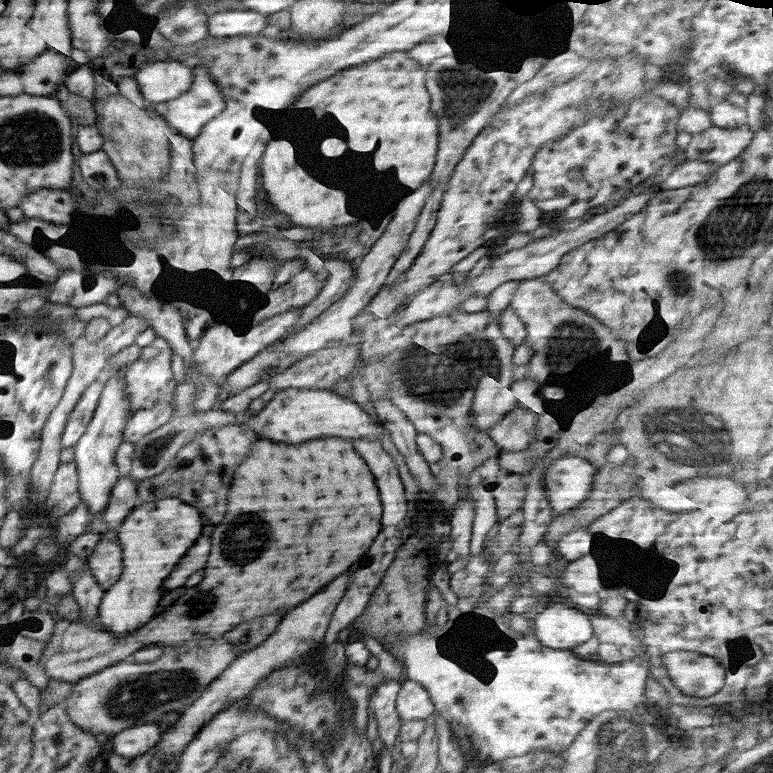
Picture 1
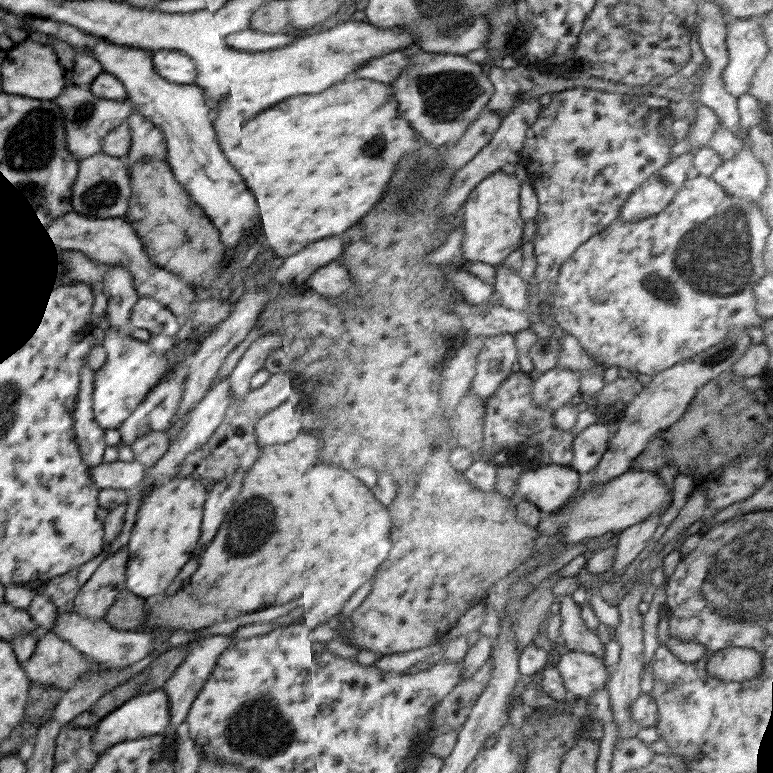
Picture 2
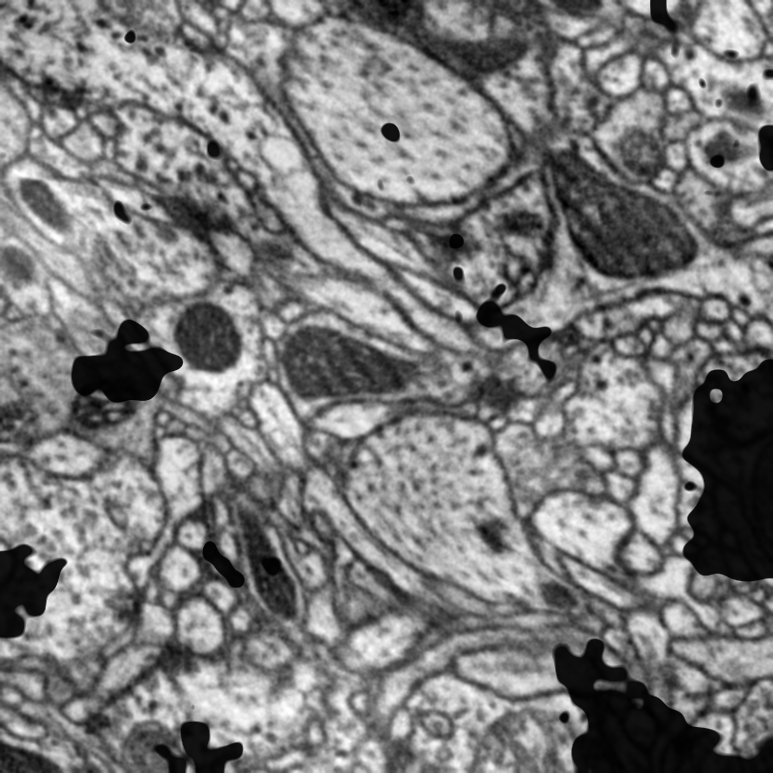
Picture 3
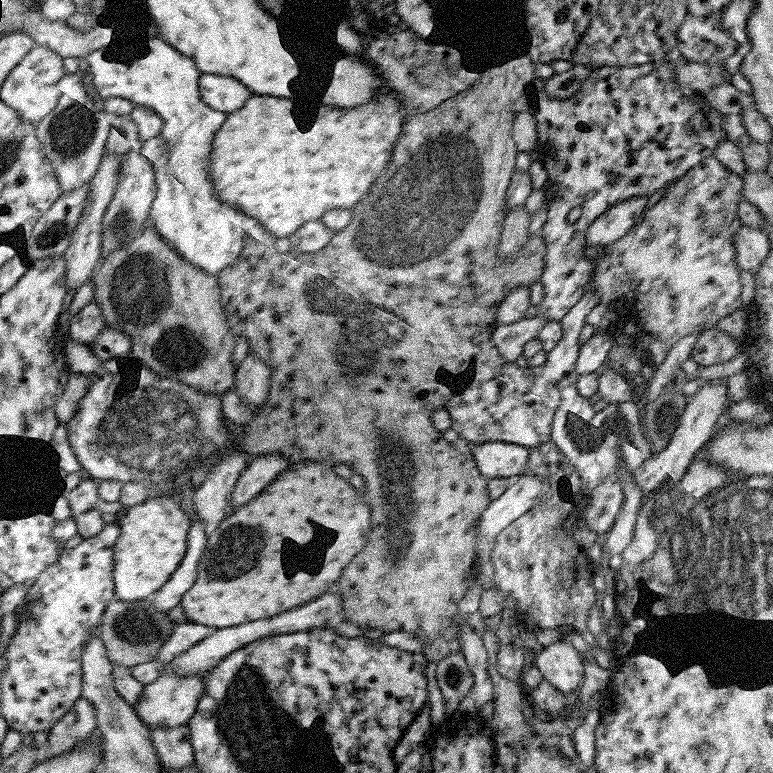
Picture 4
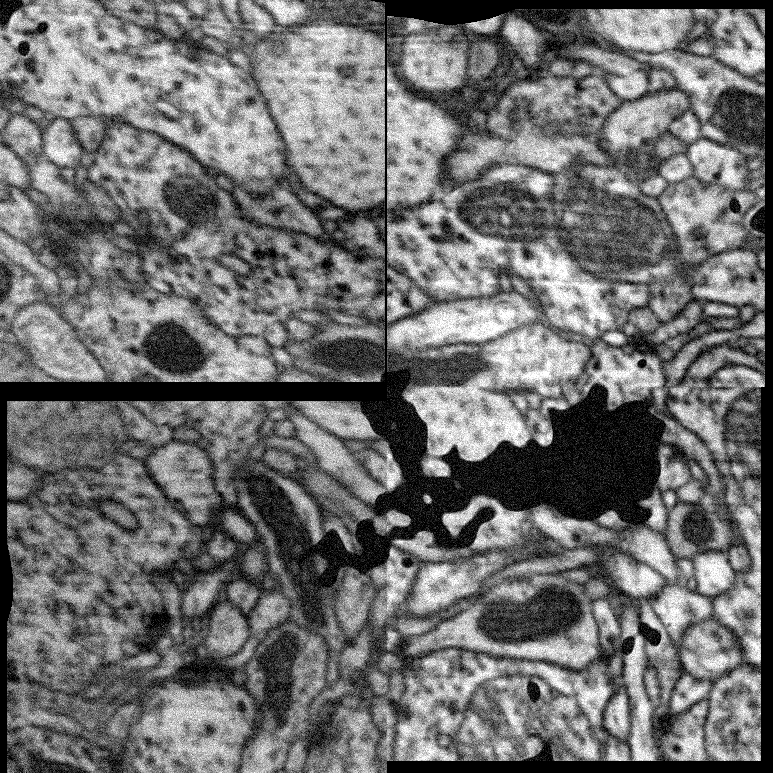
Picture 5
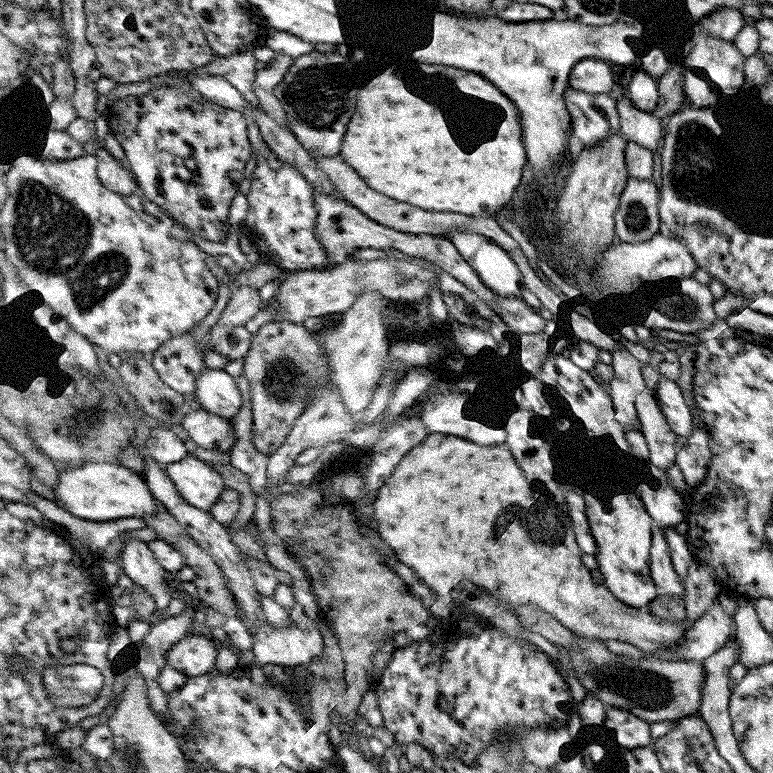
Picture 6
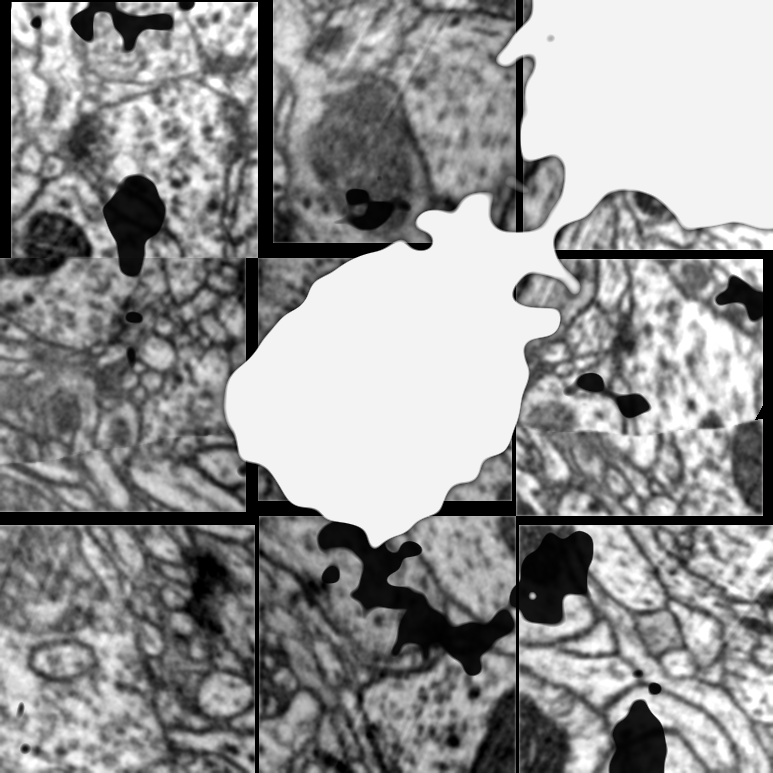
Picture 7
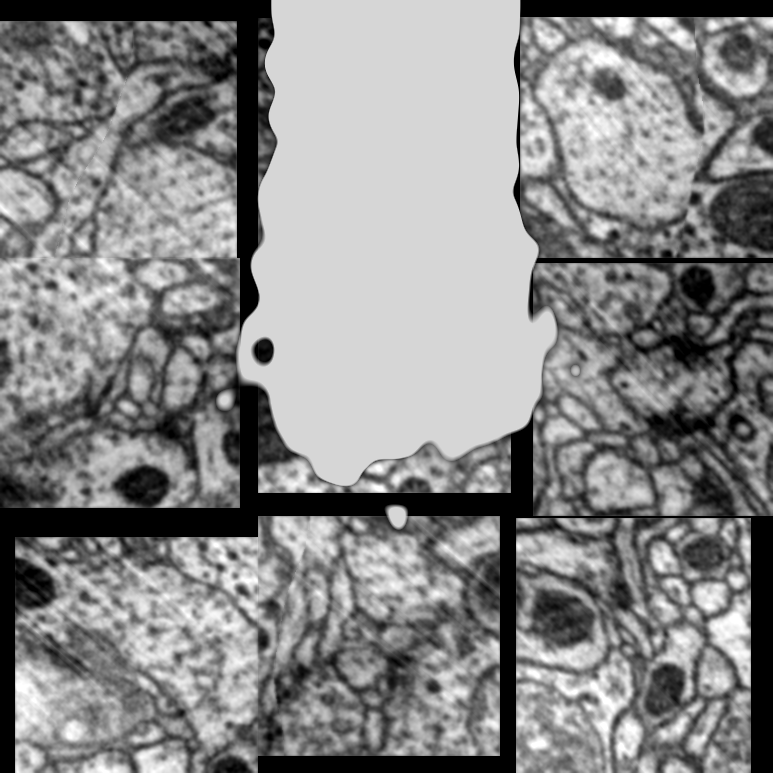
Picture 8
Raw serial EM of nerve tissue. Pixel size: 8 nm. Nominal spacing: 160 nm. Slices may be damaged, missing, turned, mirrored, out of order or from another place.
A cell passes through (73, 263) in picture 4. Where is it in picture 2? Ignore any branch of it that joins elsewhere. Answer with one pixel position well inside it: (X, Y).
(118, 286)

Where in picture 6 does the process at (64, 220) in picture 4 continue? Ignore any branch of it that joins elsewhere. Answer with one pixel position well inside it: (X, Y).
(637, 214)

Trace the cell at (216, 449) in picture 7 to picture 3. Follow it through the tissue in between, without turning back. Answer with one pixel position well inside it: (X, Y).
(178, 463)

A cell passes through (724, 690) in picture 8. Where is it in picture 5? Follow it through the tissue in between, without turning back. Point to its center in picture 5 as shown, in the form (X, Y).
(707, 650)

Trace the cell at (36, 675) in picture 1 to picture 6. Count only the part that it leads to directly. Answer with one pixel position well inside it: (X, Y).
(755, 648)

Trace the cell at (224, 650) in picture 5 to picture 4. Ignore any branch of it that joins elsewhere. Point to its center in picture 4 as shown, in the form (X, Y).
(560, 666)

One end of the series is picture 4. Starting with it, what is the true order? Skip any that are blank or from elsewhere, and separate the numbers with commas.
4, 7, 2, 6, 1, 3, 5, 8

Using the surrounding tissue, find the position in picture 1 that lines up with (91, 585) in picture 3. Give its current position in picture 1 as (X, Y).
(687, 599)

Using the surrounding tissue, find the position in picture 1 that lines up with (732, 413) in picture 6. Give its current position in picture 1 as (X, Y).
(36, 408)

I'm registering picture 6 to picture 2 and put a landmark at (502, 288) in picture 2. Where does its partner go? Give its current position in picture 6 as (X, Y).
(262, 284)

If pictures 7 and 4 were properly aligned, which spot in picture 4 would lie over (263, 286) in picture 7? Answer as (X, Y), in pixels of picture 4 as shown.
(477, 332)

